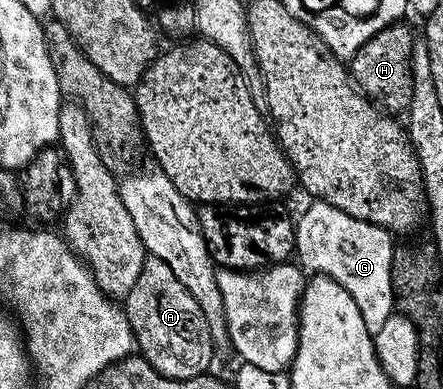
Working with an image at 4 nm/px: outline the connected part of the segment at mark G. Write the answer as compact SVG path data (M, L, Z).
M315 199L296 220L296 260L307 273L331 276L360 306L364 326L376 333L390 316L395 315L392 290L392 258L396 247L387 229L364 222L355 216L344 214L326 200Z

